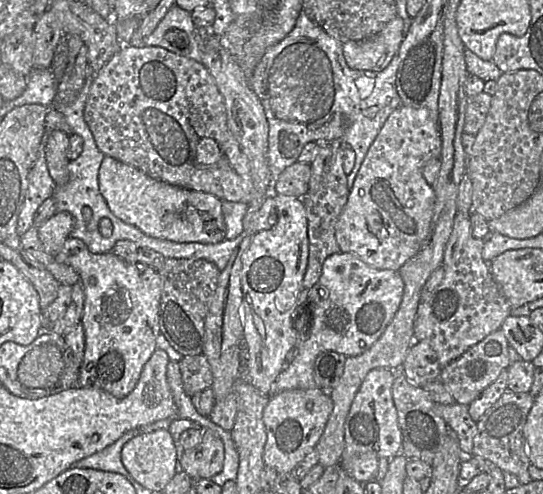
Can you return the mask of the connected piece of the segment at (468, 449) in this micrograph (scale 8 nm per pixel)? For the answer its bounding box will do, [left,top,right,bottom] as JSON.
[435,402,477,458]

